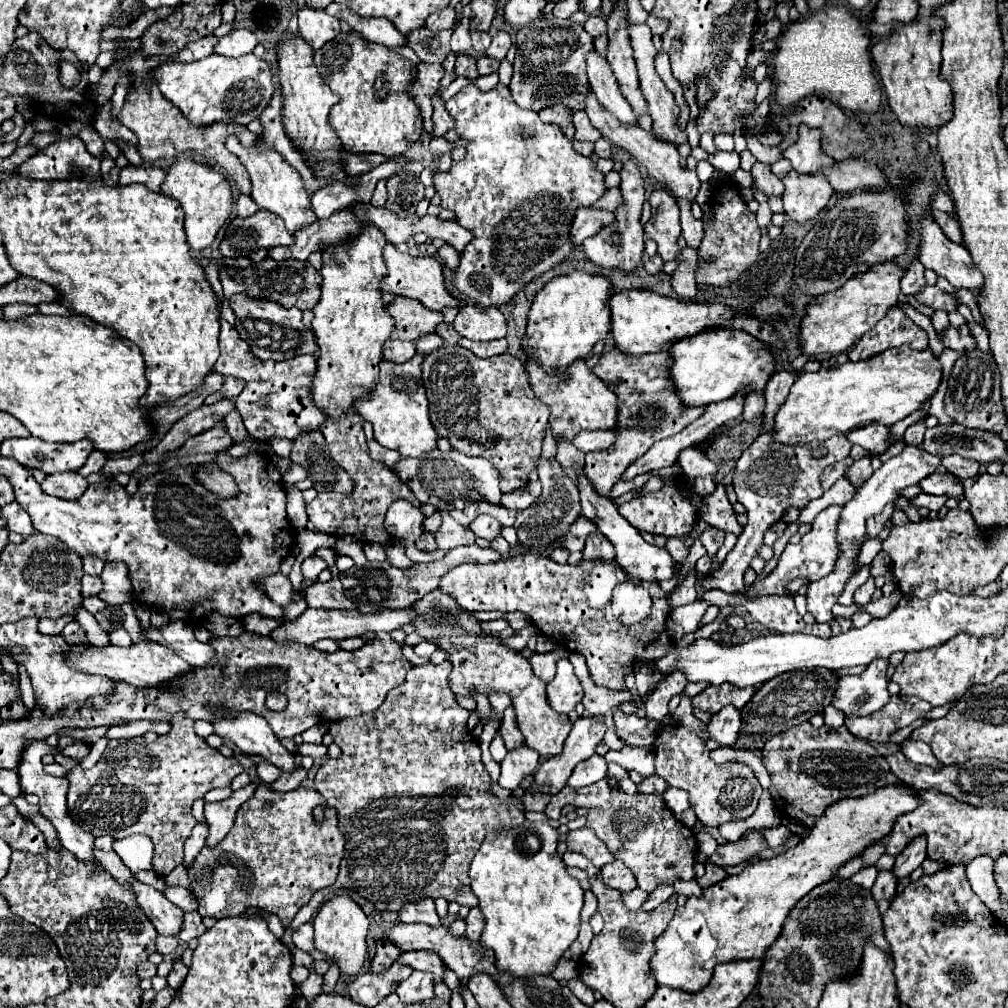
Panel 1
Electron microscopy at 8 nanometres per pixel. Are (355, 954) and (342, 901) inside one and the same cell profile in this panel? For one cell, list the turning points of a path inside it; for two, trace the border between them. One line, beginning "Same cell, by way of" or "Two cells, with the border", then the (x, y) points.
Same cell, by way of (342, 930)

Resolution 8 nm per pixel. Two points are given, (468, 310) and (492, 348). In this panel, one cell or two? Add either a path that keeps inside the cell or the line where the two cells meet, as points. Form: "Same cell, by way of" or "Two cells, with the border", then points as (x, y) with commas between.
Two cells, with the border (462, 338), (467, 338), (474, 342), (489, 342), (505, 338)

